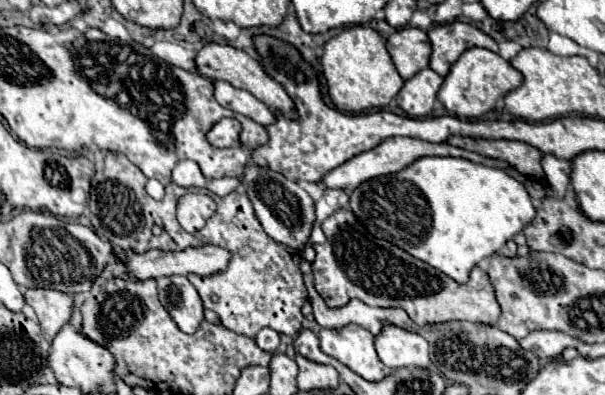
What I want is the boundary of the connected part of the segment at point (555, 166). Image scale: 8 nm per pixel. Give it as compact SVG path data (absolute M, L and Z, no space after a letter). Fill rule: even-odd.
M546 154L542 160L546 178L548 178L548 196L552 198L562 198L566 194L566 188L570 184L570 160L560 160L552 154Z

